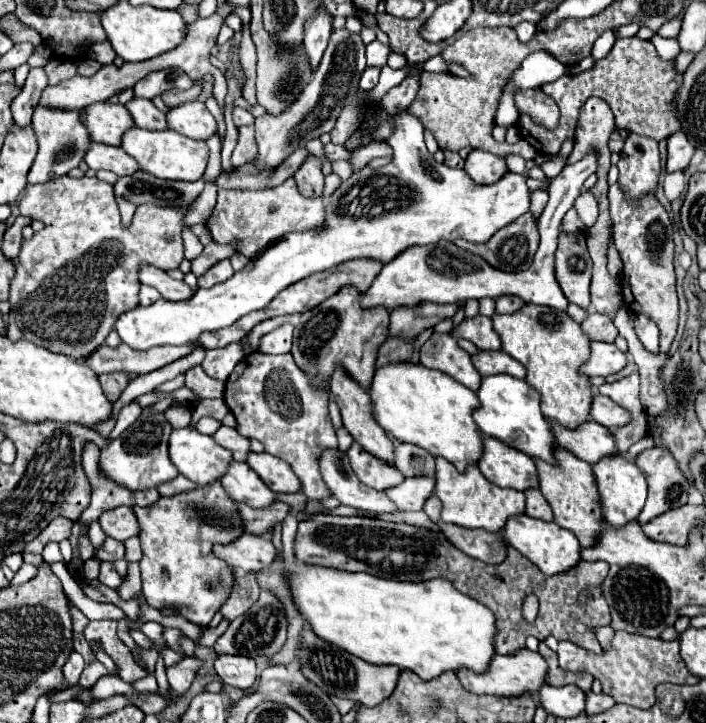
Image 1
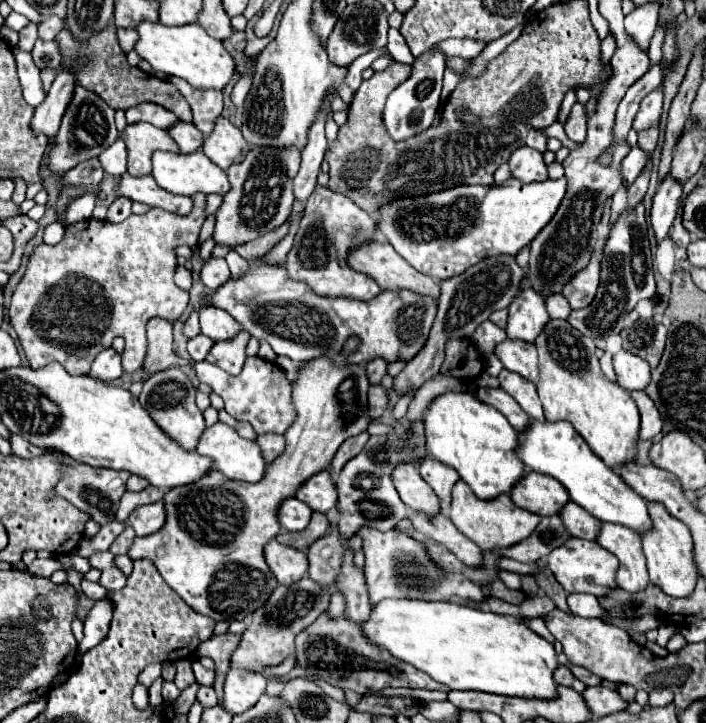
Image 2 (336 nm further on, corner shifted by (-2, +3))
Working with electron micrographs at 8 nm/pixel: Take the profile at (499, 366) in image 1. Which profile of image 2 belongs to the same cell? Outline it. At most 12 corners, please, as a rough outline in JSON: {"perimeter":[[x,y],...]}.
{"perimeter":[[503,369],[501,389],[531,419],[545,421],[537,387],[521,375]]}

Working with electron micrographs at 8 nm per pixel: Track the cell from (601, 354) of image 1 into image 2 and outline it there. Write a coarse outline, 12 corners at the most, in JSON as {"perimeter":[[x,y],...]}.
{"perimeter":[[621,349],[613,357],[617,383],[643,391],[651,383],[645,359]]}

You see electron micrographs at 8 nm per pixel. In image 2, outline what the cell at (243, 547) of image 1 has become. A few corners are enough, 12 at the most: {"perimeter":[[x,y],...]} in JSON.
{"perimeter":[[265,545],[265,559],[281,585],[297,583],[309,567],[307,553]]}

